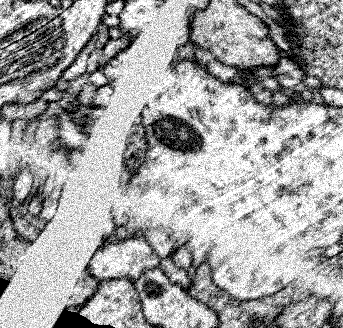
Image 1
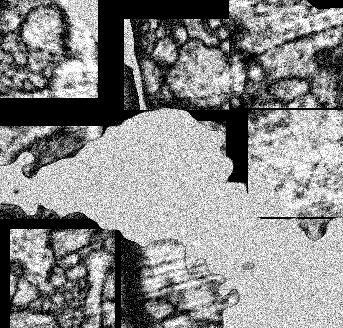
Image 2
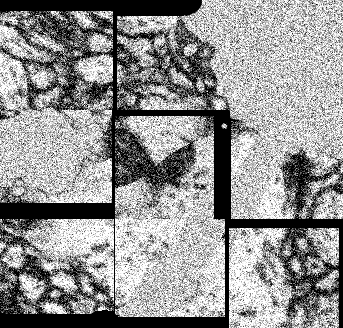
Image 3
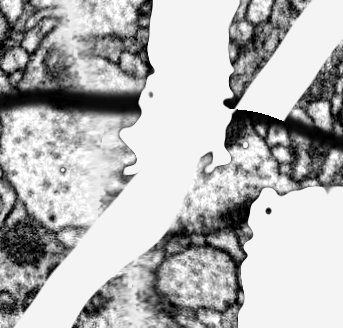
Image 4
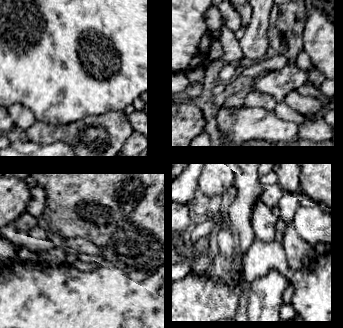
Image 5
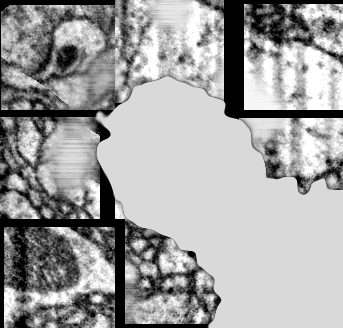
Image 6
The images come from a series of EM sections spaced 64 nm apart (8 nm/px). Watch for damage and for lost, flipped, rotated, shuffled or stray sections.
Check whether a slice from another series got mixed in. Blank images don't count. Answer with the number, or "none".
none

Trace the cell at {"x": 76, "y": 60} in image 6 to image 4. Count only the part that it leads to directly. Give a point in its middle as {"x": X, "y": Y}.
{"x": 99, "y": 0}

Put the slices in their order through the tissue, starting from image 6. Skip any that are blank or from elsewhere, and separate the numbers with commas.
6, 1, 2, 3, 4, 5

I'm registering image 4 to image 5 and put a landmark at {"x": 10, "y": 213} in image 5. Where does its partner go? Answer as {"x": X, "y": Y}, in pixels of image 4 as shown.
{"x": 172, "y": 265}

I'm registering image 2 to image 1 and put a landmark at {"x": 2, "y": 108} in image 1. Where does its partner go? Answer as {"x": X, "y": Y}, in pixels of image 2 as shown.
{"x": 55, "y": 245}

